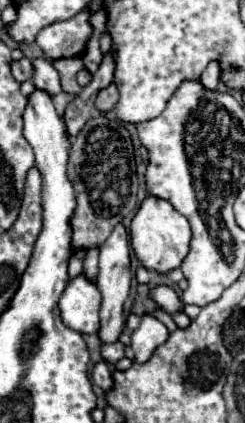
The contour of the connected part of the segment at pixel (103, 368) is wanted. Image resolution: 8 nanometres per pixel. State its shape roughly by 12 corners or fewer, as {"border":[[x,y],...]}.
{"border":[[106,363],[92,369],[92,381],[104,391],[114,385],[112,371]]}

